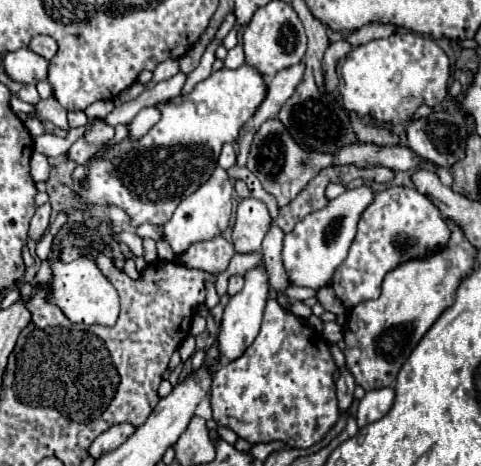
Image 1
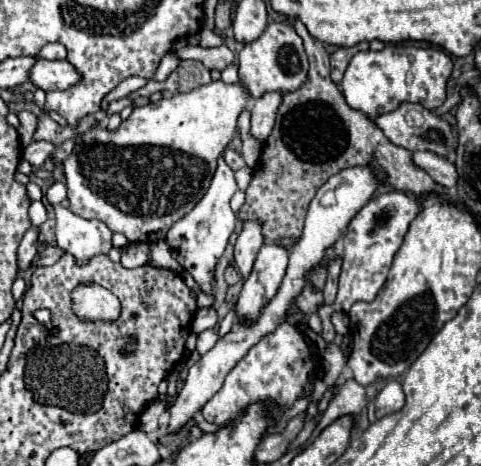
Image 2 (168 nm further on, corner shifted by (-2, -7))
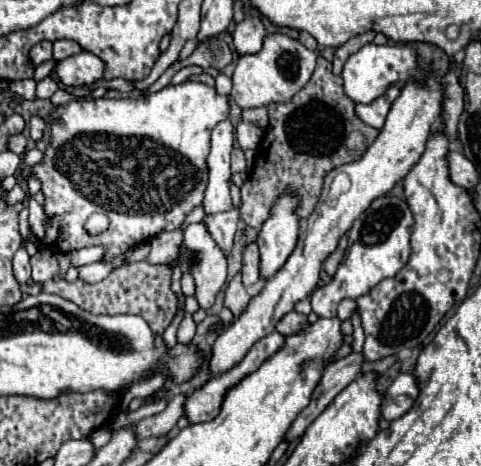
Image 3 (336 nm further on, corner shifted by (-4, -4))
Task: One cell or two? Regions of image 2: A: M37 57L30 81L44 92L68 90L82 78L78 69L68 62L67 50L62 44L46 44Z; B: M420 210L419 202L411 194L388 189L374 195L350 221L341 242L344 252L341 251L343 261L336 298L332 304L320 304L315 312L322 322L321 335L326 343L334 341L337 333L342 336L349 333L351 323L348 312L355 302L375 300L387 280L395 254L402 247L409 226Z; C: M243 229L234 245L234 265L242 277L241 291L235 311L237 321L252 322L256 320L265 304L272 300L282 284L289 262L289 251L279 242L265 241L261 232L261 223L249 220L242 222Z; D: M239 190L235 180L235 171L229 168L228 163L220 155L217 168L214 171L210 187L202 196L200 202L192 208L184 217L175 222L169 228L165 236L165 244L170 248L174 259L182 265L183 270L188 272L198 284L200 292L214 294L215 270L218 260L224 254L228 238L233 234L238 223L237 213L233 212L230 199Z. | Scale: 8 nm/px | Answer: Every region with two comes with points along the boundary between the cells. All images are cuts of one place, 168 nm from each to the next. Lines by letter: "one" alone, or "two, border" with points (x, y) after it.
A: two, border (38, 58), (52, 59), (66, 59)
B: two, border (347, 313), (335, 311), (331, 315), (330, 321), (336, 333)
C: two, border (265, 241), (256, 254), (251, 270), (242, 279)
D: one

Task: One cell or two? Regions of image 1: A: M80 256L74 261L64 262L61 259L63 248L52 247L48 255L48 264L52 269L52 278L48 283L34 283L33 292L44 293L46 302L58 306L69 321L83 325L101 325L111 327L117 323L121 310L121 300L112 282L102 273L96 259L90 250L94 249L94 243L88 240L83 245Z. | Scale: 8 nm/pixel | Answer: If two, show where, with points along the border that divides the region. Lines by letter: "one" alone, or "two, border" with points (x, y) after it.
A: one

